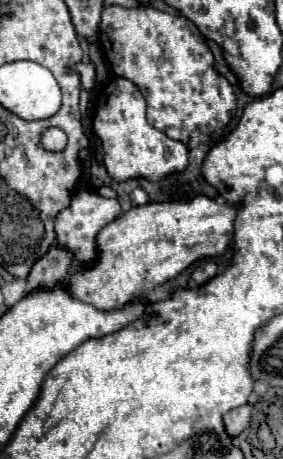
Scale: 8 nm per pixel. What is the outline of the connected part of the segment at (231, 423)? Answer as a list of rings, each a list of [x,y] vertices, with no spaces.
[[[244,404],[244,406],[240,406],[240,408],[230,410],[228,414],[224,414],[226,432],[228,432],[230,436],[238,436],[242,430],[248,428],[250,416],[252,416],[252,404]]]

